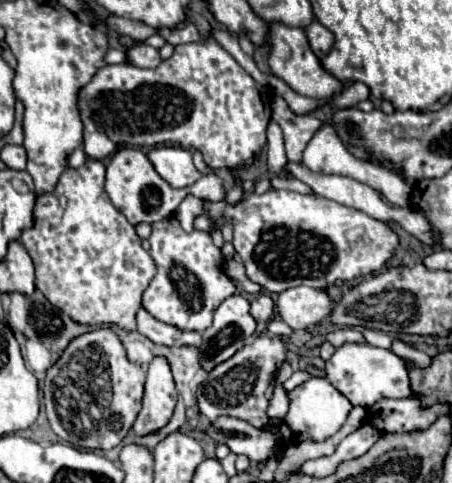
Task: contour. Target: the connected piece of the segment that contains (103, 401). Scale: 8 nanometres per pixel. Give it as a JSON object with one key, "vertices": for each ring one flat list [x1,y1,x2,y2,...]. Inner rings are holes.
{"vertices":[[110,328,78,336,48,370,44,382,46,416,52,430,68,444,86,450,110,450,130,432,142,404,146,374,126,358,126,350],[110,378,110,400,108,400]]}

